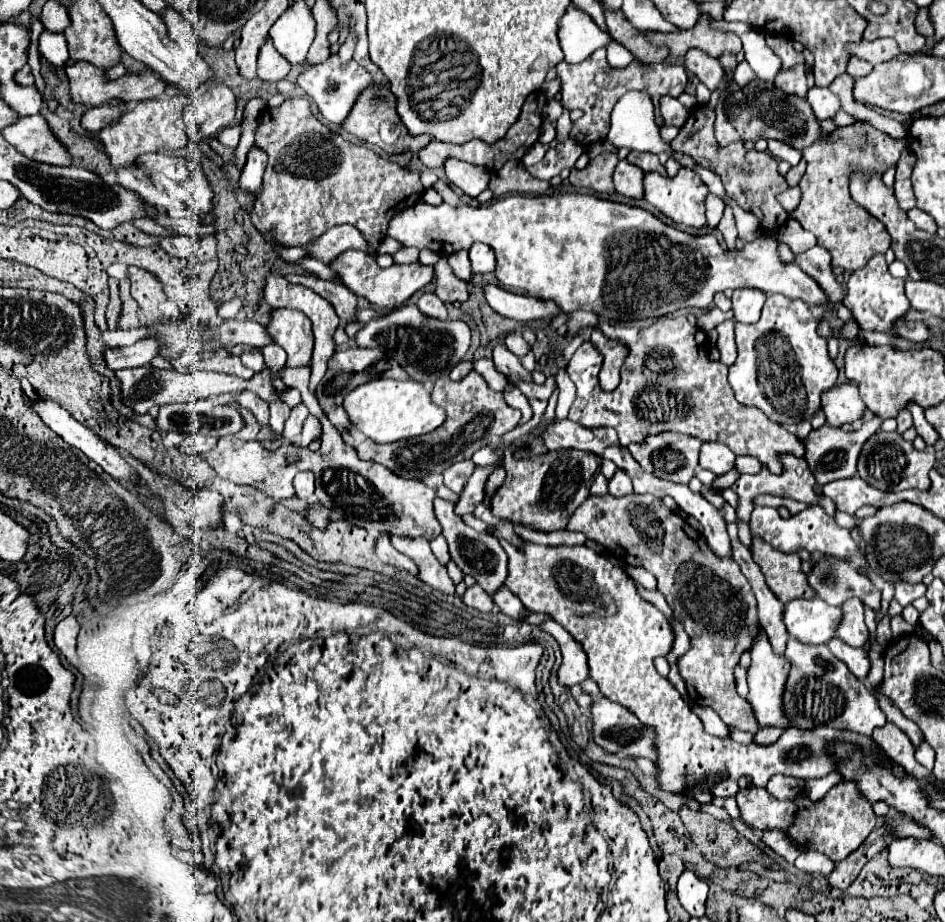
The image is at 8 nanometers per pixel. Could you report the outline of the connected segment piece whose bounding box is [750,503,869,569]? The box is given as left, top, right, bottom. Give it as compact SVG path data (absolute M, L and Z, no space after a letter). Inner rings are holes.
M818 503L810 505L808 509L804 509L798 515L792 515L790 519L782 519L778 509L774 509L774 507L756 507L752 513L752 519L750 519L750 527L752 527L752 535L764 537L766 543L772 543L776 549L780 549L784 553L794 553L800 547L804 547L808 553L818 549L822 553L848 558L857 569L869 568L863 545L856 544L850 531L838 527L836 521L830 515L826 515L824 507Z

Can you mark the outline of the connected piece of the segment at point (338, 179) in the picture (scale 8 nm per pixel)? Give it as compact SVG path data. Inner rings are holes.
M288 97L280 107L262 111L262 121L256 129L256 143L268 155L268 167L264 173L264 189L254 201L250 219L252 225L262 233L264 241L272 241L280 247L304 247L316 241L322 233L334 225L350 223L362 231L368 241L368 253L378 255L378 245L386 235L390 217L400 209L416 205L422 199L424 187L420 171L408 171L388 159L382 159L374 151L348 143L342 135L322 125L310 111L310 105L302 97Z

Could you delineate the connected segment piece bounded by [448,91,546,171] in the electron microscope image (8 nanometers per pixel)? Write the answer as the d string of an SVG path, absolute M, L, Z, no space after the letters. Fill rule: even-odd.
M536 91L536 93L532 93L528 99L526 99L526 103L524 103L524 107L522 107L522 115L518 117L518 121L510 127L510 131L506 133L506 137L504 139L500 139L500 141L496 141L494 145L488 145L488 143L484 143L484 141L480 141L480 139L474 139L474 141L468 141L468 143L462 143L462 145L448 145L448 155L450 157L456 157L456 159L460 159L460 161L466 161L466 163L472 163L472 165L482 165L482 167L486 167L488 171L498 171L506 161L520 161L524 155L526 155L526 151L538 141L538 137L540 137L540 127L542 127L542 107L546 105L546 95L542 93L542 91Z

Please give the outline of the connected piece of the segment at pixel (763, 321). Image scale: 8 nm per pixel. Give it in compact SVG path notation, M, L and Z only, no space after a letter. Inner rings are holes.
M770 295L762 309L762 317L754 325L736 323L736 345L738 345L738 359L730 365L728 381L736 393L736 399L742 405L760 409L770 421L780 425L792 425L810 421L820 411L820 397L828 389L836 385L838 369L828 355L826 339L818 335L818 319L812 315L808 305L802 301L790 301L782 295Z

